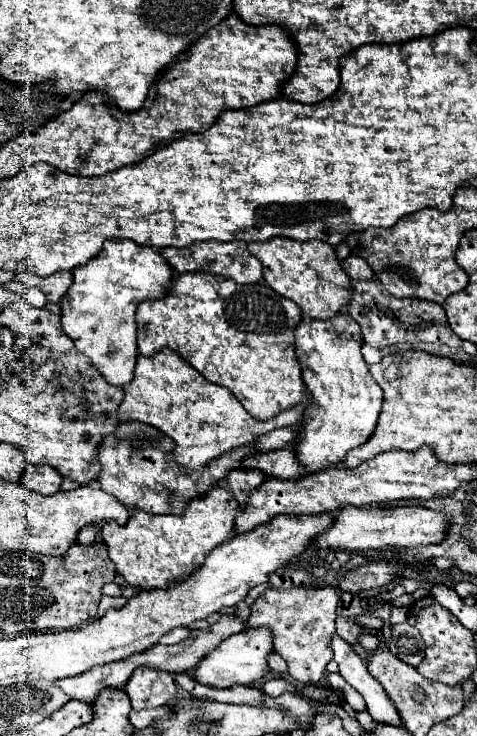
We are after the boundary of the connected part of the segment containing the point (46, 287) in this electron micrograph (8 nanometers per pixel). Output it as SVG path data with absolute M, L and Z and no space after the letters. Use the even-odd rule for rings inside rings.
M63 271L63 273L55 273L51 277L39 277L39 275L31 275L31 273L15 273L13 281L19 281L19 283L25 283L29 287L39 287L47 301L51 303L59 303L59 299L63 297L63 293L69 289L71 281L73 281L73 275L69 271Z

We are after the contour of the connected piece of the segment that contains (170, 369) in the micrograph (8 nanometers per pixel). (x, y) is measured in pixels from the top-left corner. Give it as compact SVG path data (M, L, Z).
M163 349L151 357L139 355L135 379L123 389L125 399L119 405L119 419L145 421L169 435L175 441L173 459L179 467L187 471L201 469L207 461L221 457L231 449L253 447L261 435L273 429L291 427L297 437L303 431L305 401L301 401L285 413L275 415L273 419L259 421L243 409L243 405L235 399L235 395L229 389L203 379L203 375L197 369L187 365L171 349Z

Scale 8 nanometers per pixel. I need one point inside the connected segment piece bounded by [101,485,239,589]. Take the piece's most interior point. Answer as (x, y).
(152, 551)

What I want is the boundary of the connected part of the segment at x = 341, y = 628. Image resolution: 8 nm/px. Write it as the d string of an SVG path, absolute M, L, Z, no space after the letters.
M337 617L337 635L343 637L347 643L357 643L357 637L361 635L361 629L359 629L359 623L355 623L353 619L347 619L347 617Z

